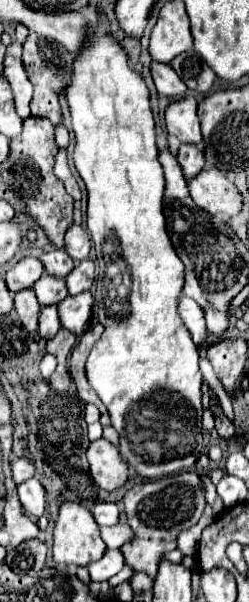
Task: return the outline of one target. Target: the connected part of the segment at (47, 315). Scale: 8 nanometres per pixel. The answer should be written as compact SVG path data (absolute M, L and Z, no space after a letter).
M42 307L42 311L40 311L40 327L38 327L40 337L50 339L50 337L54 337L58 333L58 329L60 329L60 319L58 319L56 307Z

